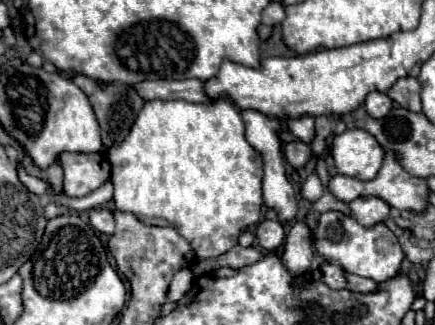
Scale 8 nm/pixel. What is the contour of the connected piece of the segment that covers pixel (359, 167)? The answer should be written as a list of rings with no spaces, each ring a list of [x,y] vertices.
[[[363,128],[345,130],[333,140],[333,160],[337,170],[345,176],[373,180],[383,164],[383,158],[383,148]]]

